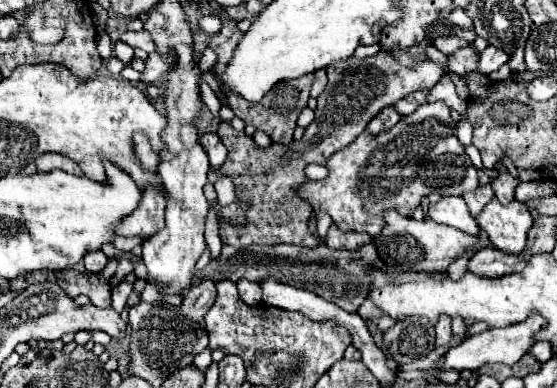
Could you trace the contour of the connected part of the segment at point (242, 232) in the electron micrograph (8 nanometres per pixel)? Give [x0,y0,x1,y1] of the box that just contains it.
[208,50,442,248]

